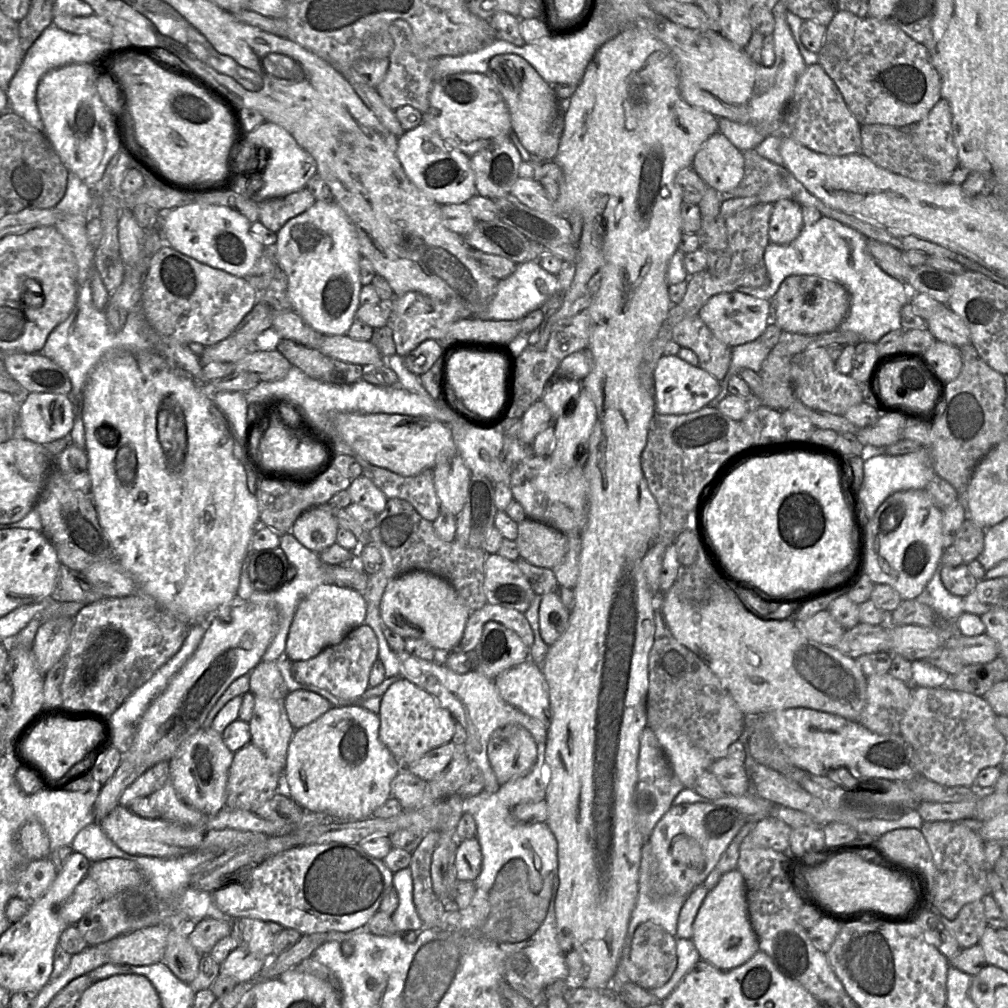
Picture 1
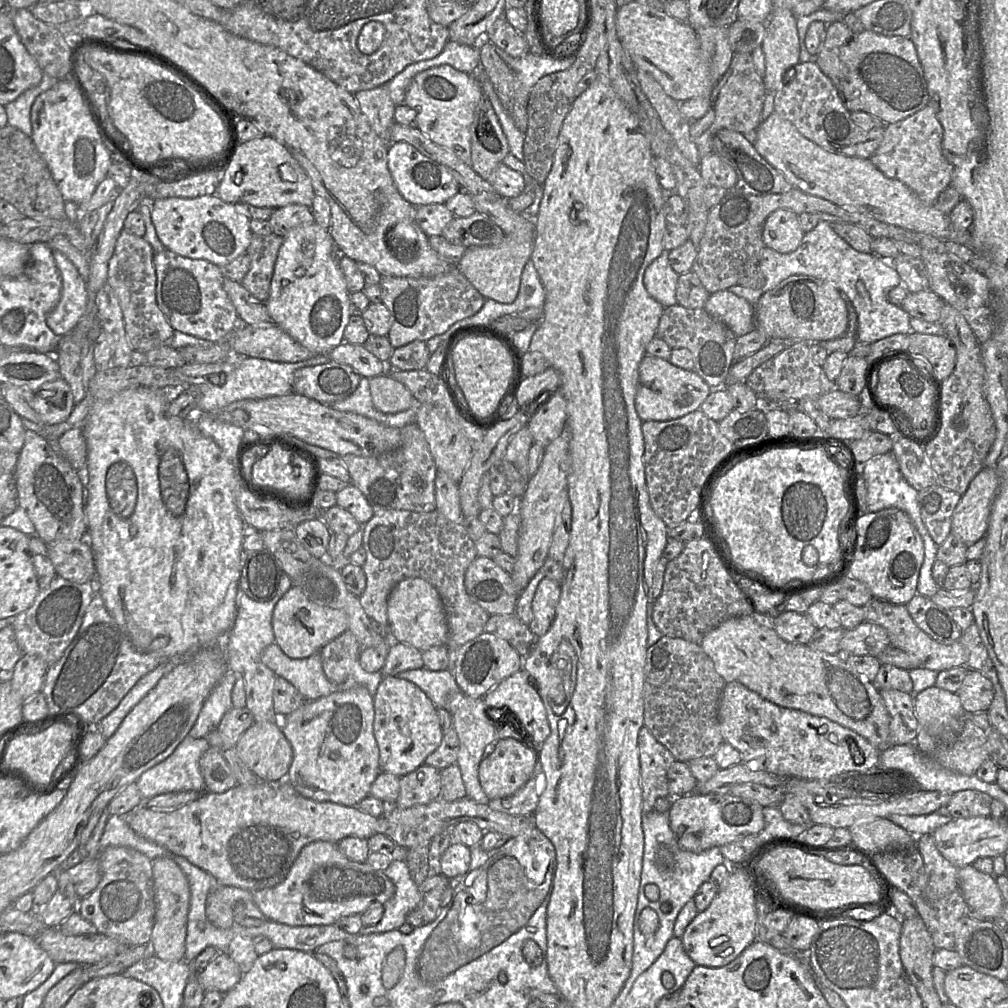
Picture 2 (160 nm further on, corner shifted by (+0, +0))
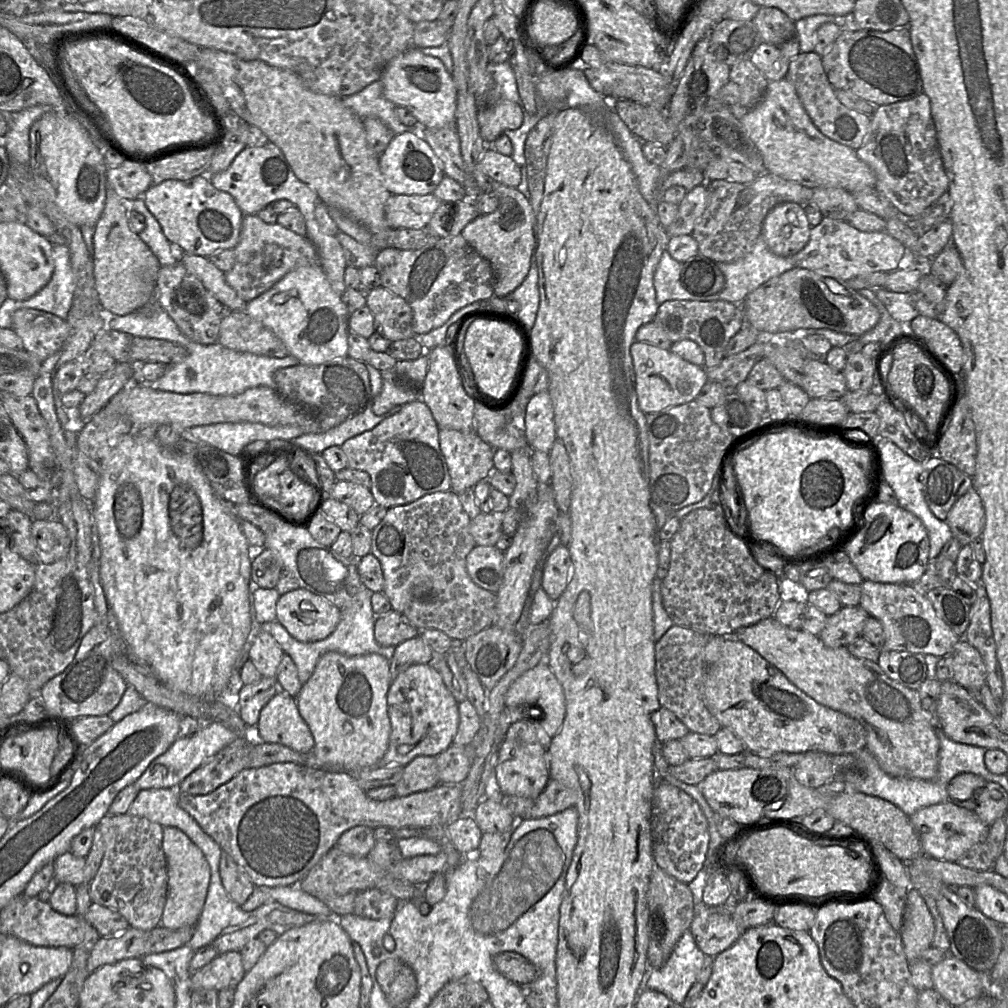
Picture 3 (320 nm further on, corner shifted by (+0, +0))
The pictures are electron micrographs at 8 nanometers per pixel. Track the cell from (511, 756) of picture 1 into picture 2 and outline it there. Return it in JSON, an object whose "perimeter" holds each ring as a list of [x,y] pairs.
{"perimeter":[[[503,738],[495,747],[494,744],[488,746],[479,766],[479,780],[484,793],[489,799],[512,796],[534,775],[538,762],[538,751],[530,743]]]}

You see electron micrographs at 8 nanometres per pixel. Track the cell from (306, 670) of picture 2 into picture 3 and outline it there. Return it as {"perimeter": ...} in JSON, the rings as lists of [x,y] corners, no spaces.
{"perimeter":[[[260,629],[249,648],[248,654],[249,659],[252,660],[263,678],[276,678],[284,651],[271,634]]]}

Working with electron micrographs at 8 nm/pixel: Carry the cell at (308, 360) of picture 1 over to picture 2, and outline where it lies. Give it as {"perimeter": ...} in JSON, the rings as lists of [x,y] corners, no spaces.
{"perimeter":[[[333,360],[297,369],[293,374],[293,390],[324,404],[349,397],[362,376],[350,365]]]}

